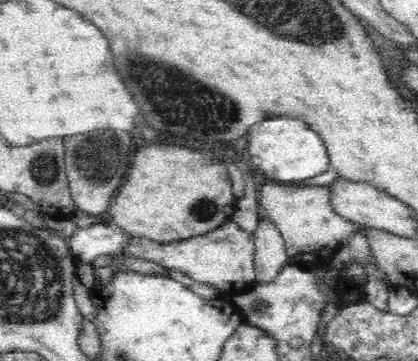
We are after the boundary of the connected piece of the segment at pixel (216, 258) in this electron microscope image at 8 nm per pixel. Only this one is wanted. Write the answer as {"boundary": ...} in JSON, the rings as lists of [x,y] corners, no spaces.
{"boundary":[[[228,220],[207,234],[176,240],[170,243],[132,238],[125,251],[116,256],[117,264],[123,269],[123,258],[127,255],[143,257],[162,267],[180,269],[194,281],[222,291],[241,293],[255,285],[255,232],[240,229],[234,220]]]}

